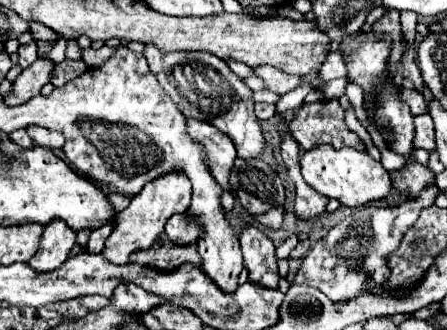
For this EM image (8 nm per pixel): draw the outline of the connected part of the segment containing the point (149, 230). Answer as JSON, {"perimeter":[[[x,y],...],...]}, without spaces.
{"perimeter":[[[171,171],[155,181],[149,181],[147,187],[143,187],[141,193],[137,193],[131,199],[131,205],[117,213],[117,225],[113,227],[113,233],[109,235],[105,249],[103,249],[105,259],[115,265],[129,263],[131,253],[151,247],[157,235],[163,233],[167,219],[175,213],[187,211],[189,205],[191,205],[191,181],[187,179],[183,171]]]}

